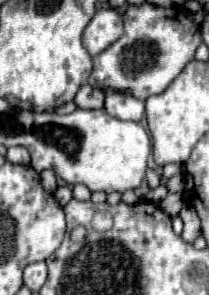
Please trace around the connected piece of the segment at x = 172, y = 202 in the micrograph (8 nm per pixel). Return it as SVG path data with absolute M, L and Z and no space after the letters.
M168 194L168 196L160 202L160 208L162 208L166 214L170 214L172 218L178 216L178 212L182 210L182 206L184 206L182 194Z

